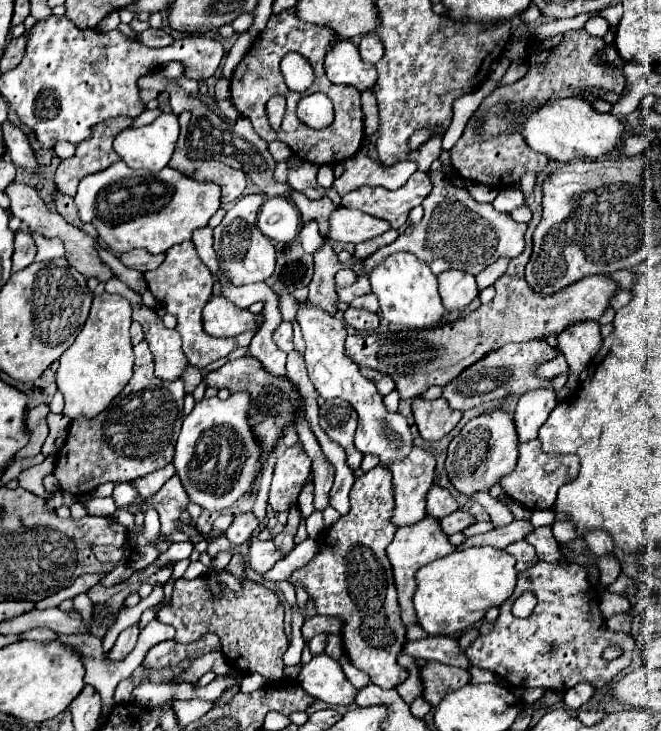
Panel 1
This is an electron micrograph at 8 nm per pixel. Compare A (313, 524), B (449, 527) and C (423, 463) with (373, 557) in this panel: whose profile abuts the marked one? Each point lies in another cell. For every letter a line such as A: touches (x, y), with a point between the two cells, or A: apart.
A: touches (320, 532)
B: apart
C: touches (393, 499)

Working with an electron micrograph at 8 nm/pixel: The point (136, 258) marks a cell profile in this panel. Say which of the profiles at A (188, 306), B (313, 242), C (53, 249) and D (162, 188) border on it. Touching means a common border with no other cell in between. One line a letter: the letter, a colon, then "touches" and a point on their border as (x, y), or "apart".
A: touches (158, 266)
B: apart
C: apart
D: touches (140, 248)

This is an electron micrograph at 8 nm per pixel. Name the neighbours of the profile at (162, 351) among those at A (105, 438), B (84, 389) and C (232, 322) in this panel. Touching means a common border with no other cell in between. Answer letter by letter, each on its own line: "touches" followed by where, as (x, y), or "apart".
A: touches (153, 365)
B: touches (131, 314)
C: apart

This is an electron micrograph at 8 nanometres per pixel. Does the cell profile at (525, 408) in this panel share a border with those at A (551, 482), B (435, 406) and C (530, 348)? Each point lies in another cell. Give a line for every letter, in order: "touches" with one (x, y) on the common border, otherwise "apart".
A: touches (528, 441)
B: apart
C: touches (535, 389)

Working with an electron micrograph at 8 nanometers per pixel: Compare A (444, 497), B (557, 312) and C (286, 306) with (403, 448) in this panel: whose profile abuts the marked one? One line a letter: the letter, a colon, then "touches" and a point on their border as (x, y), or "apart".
A: apart
B: touches (348, 356)
C: touches (296, 311)

